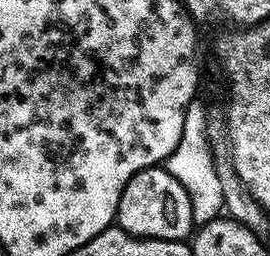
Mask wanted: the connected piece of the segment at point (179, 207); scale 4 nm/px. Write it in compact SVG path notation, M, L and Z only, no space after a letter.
M162 165L136 173L132 181L124 185L116 223L123 231L140 239L185 240L196 227L192 217L190 194Z

